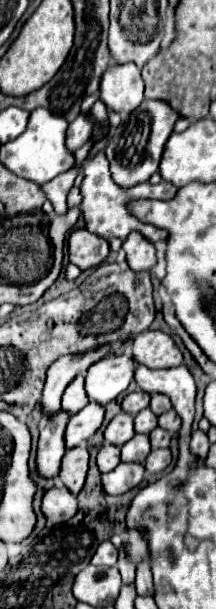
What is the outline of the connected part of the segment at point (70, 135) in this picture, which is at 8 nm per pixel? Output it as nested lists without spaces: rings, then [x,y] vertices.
[[[80,114],[70,126],[68,126],[68,132],[66,132],[66,148],[70,152],[76,152],[80,146],[84,146],[90,138],[90,132],[92,132],[92,122],[88,120],[86,114]]]

